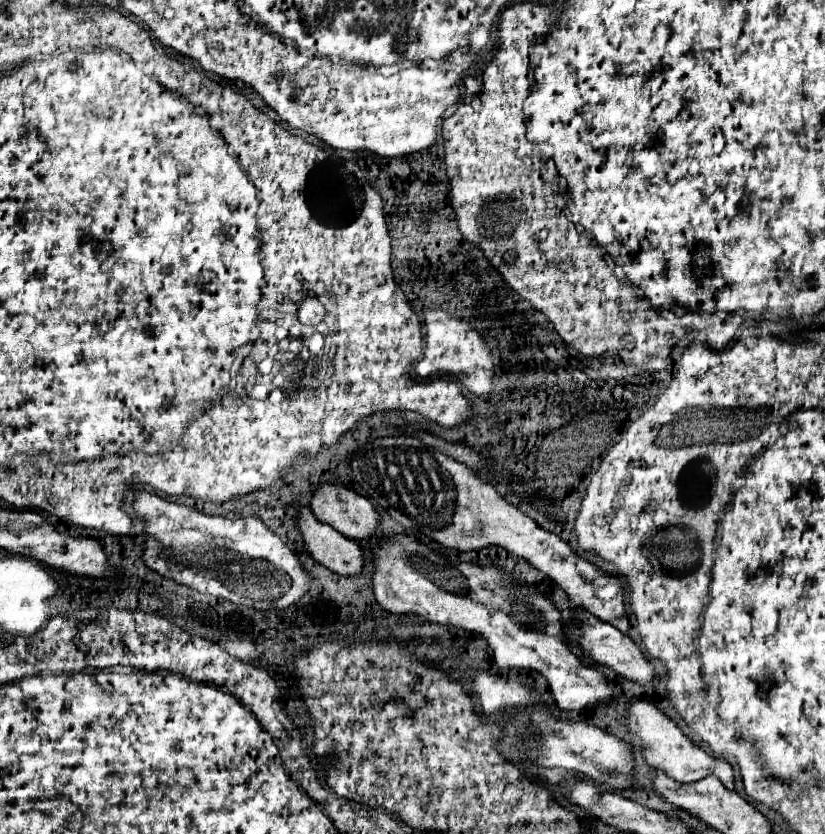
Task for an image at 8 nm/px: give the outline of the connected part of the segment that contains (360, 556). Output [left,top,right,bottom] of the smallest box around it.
[298,508,364,576]

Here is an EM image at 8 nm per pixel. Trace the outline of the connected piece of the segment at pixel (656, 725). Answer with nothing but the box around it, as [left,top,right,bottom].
[624,698,734,790]

